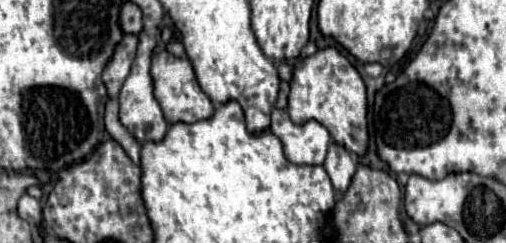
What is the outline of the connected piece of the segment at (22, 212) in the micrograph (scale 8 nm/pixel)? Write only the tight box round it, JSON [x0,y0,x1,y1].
[18,195,42,227]

